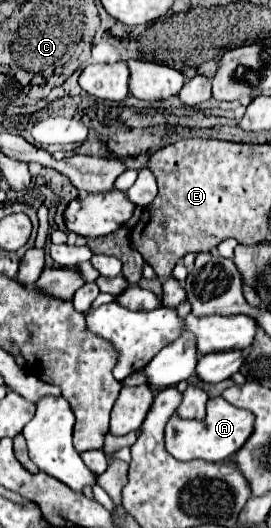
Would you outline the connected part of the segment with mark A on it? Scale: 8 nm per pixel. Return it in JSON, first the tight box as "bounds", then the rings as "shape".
{"bounds":[164,397,254,463],"shape":[[[214,397],[208,399],[204,421],[186,421],[178,417],[172,417],[168,421],[166,437],[164,437],[166,451],[178,461],[204,459],[210,463],[220,463],[232,457],[244,445],[244,441],[252,433],[252,423],[254,423],[254,415],[250,411],[226,403],[222,397]]]}

